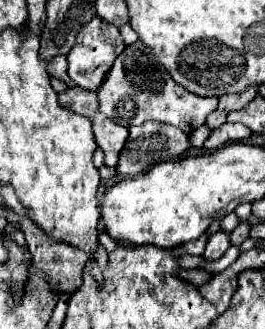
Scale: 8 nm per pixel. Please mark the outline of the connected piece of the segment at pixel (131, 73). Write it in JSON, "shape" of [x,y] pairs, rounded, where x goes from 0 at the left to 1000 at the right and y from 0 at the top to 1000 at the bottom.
{"shape":[[[525,122],[509,134],[487,134],[442,170],[389,255],[366,267],[366,292],[374,292],[374,334],[457,383],[600,365],[675,383],[713,407],[736,389],[751,389],[774,371],[774,359],[819,328],[819,298],[736,292],[713,274],[683,267],[660,243],[645,243],[638,219],[592,188],[592,170],[562,146],[547,146]]]}

